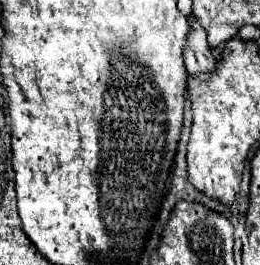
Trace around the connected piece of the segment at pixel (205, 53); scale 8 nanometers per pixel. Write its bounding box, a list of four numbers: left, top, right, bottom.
[185,18,215,74]

